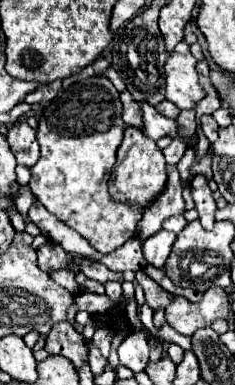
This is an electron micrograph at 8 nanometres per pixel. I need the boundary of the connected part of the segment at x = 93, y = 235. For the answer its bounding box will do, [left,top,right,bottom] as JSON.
[30,75,142,253]

